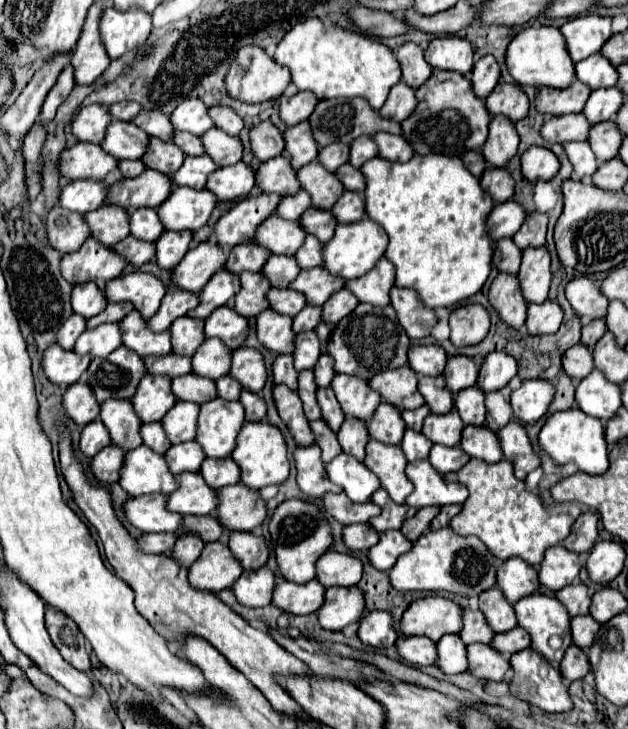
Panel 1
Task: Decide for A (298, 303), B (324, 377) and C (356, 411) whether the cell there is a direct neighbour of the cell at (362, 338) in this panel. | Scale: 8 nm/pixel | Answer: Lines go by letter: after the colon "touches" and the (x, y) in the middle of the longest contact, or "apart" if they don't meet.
A: apart
B: touches (332, 362)
C: touches (352, 375)

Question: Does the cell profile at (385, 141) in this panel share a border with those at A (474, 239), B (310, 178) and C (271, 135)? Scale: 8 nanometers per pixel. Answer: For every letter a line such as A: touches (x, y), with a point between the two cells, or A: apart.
A: touches (395, 161)
B: apart
C: apart

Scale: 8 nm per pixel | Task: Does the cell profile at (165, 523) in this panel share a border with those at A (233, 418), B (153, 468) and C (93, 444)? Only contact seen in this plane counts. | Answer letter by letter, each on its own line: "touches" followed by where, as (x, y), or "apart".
A: apart
B: touches (150, 493)
C: apart

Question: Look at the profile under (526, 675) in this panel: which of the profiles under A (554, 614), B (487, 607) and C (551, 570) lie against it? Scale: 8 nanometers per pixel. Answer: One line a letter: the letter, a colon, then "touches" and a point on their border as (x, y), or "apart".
A: touches (543, 657)
B: apart
C: apart

